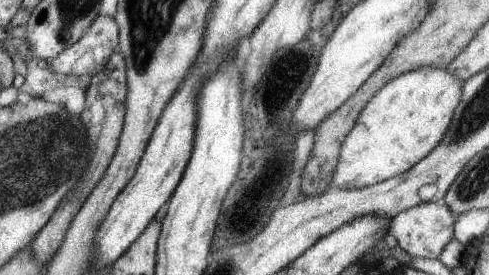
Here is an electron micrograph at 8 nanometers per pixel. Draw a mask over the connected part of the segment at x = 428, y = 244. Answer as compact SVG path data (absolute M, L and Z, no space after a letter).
M424 202L401 211L391 219L389 233L397 244L406 251L409 258L428 257L436 259L453 238L455 216L450 208L437 202Z

